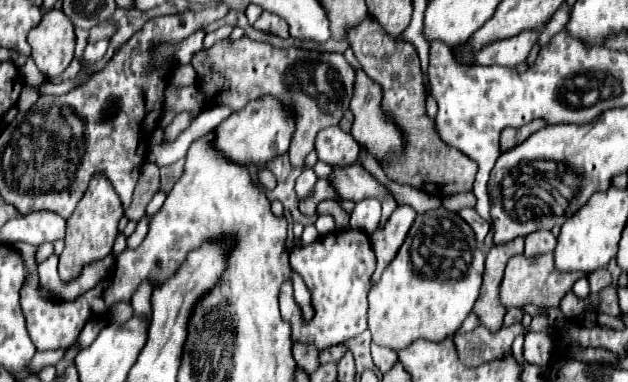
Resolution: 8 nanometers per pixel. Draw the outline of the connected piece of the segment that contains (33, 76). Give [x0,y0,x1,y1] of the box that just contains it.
[22,60,44,86]

